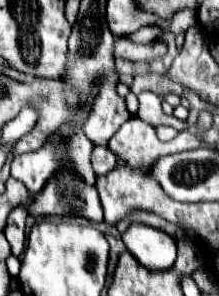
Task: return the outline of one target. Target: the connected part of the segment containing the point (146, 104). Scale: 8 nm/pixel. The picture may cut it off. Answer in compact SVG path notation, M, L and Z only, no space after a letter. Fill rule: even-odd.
M142 92L142 94L138 96L138 100L140 100L138 116L140 116L144 122L148 122L148 124L152 124L152 126L166 124L166 126L172 126L179 132L187 129L186 121L164 114L164 110L162 110L162 100L160 100L156 94L152 94L152 92Z

